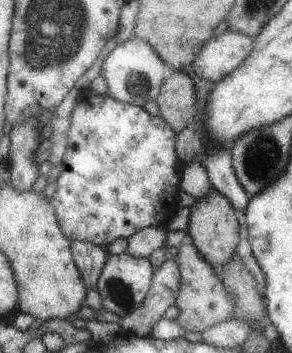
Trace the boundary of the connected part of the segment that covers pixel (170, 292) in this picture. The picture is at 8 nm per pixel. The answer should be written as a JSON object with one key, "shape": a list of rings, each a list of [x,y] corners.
{"shape":[[[169,256],[152,273],[150,286],[138,308],[121,317],[118,324],[121,333],[149,336],[150,327],[173,304],[178,285],[179,268],[173,257]]]}

